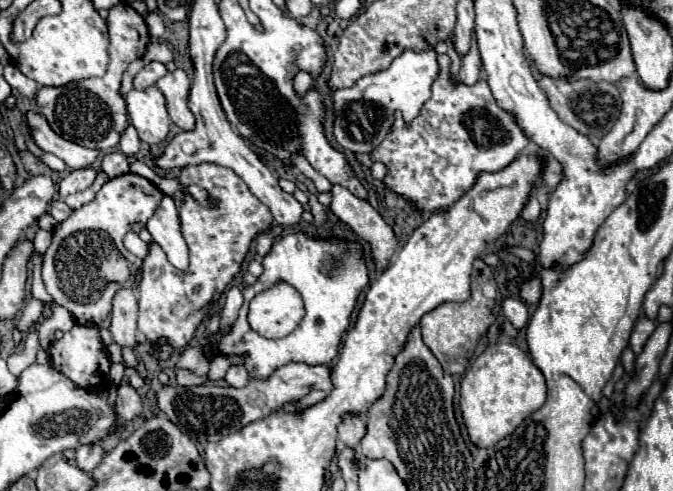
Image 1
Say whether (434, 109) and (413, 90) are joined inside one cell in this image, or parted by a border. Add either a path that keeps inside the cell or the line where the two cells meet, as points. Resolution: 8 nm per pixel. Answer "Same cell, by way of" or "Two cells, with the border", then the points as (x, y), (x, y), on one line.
Two cells, with the border (410, 125), (420, 114), (424, 103), (427, 103), (431, 97), (431, 88), (436, 82), (438, 75)

